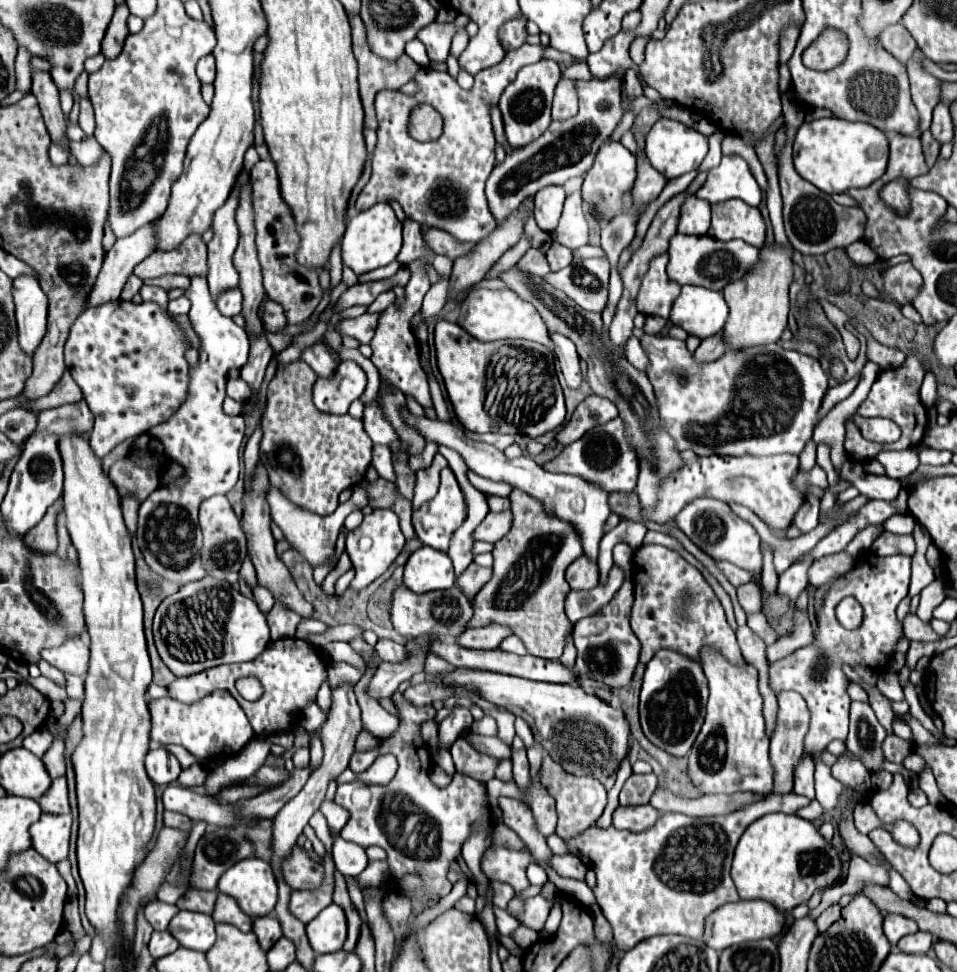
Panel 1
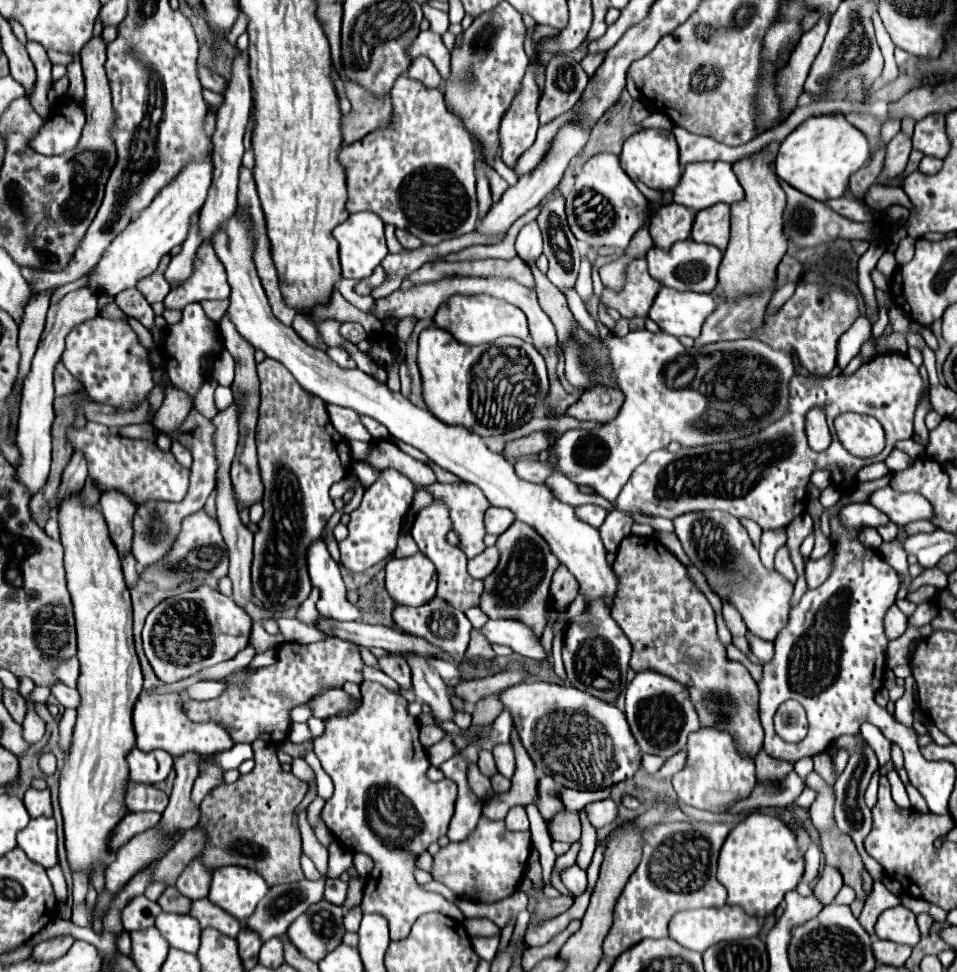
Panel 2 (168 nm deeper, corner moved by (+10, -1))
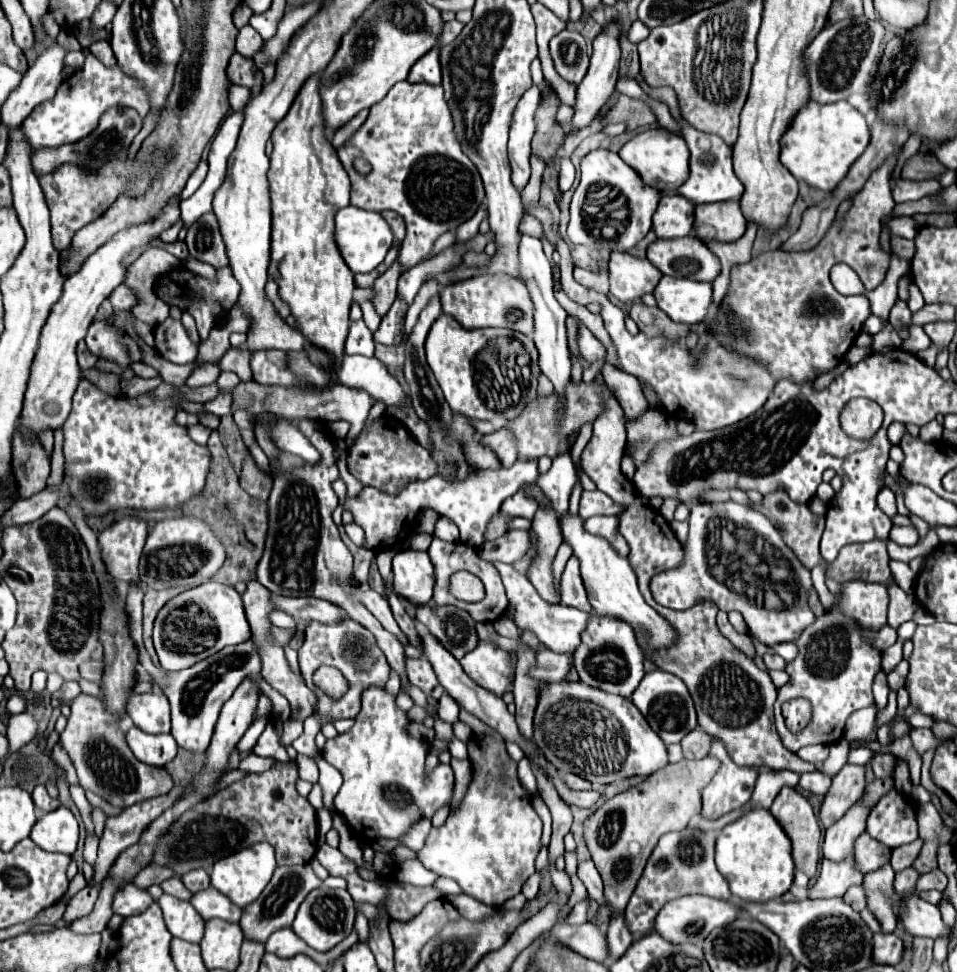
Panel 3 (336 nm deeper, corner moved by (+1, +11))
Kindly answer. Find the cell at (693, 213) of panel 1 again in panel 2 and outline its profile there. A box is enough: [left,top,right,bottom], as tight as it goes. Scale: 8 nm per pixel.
[649,202,693,248]

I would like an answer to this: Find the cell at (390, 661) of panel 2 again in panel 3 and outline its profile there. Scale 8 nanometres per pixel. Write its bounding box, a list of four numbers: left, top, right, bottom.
[406,658,438,694]

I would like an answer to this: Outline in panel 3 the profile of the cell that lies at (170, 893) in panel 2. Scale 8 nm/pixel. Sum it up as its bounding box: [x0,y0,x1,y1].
[160,878,192,900]

